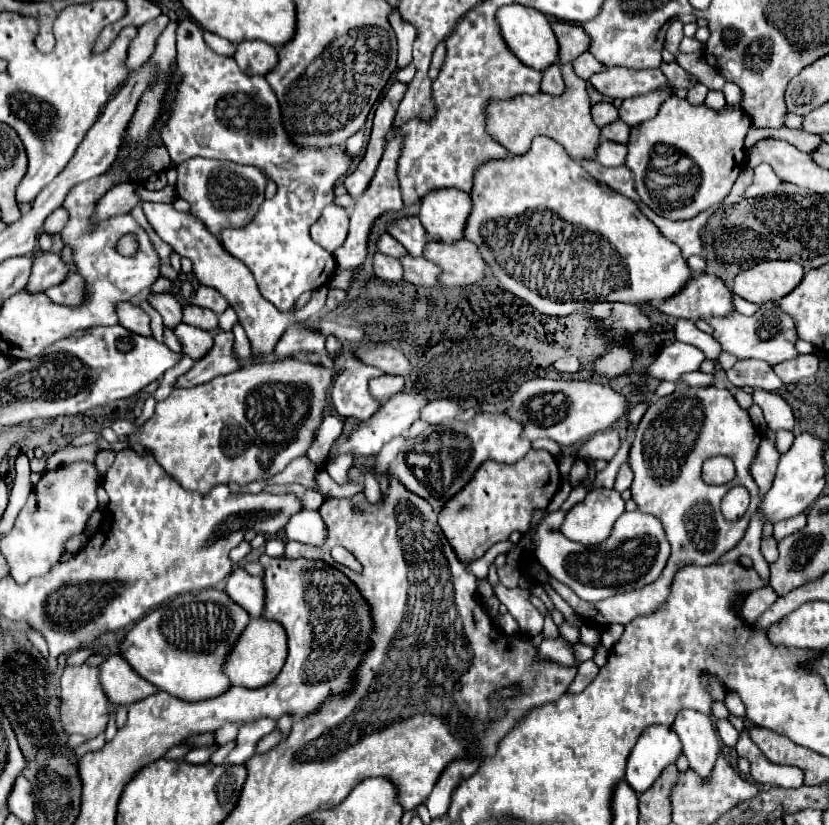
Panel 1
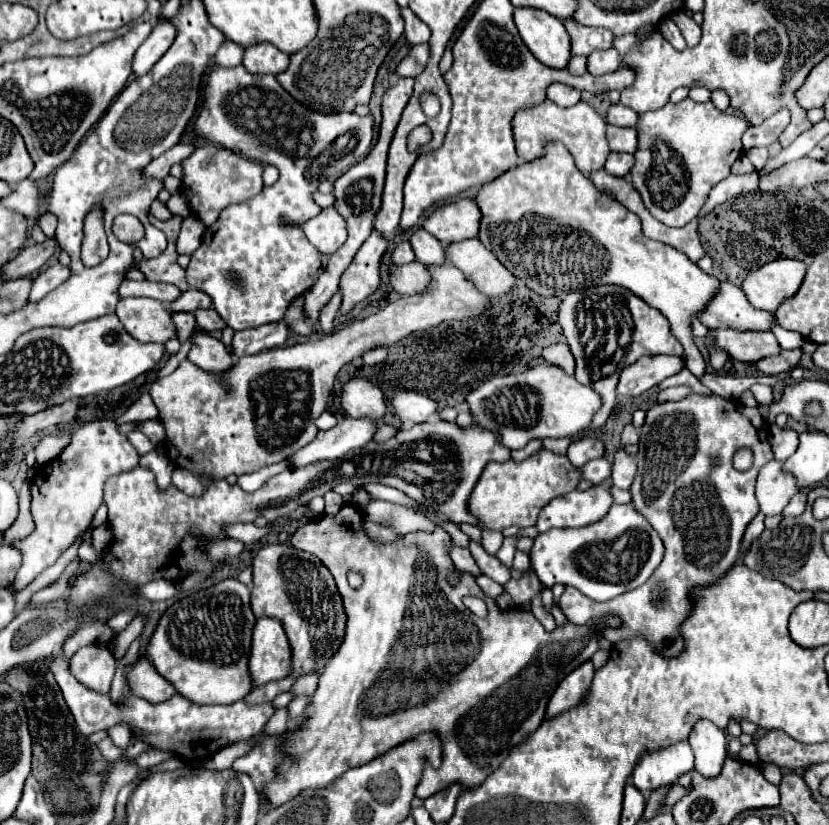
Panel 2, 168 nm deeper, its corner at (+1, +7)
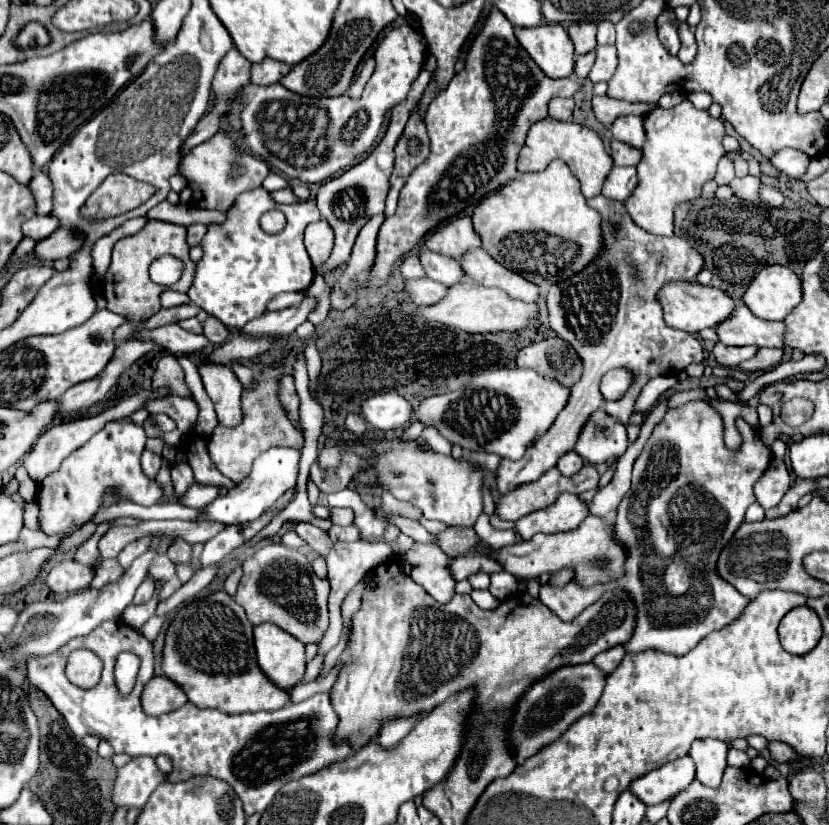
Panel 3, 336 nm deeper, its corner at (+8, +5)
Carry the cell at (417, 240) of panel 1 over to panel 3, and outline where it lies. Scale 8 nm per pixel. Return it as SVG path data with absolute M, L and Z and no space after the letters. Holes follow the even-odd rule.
M420 249L418 257L420 257L420 263L422 263L426 275L442 285L454 285L454 283L462 281L462 277L464 277L464 271L460 269L456 259L434 253L430 249Z

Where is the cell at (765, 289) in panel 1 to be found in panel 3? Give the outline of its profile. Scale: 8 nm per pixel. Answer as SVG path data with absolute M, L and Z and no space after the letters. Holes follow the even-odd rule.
M782 265L764 267L742 295L742 301L756 317L770 321L782 321L800 299L802 289L798 275Z

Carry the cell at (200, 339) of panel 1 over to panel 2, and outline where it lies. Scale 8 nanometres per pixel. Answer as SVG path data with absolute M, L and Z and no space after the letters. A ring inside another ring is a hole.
M195 333L189 361L213 375L225 375L235 363L227 353L225 345L207 333Z

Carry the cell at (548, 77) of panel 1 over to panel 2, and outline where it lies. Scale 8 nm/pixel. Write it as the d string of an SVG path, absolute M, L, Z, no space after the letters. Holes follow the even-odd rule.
M553 83L547 91L547 99L561 105L561 107L569 107L581 99L581 91L567 87L567 85L561 85L561 83Z

